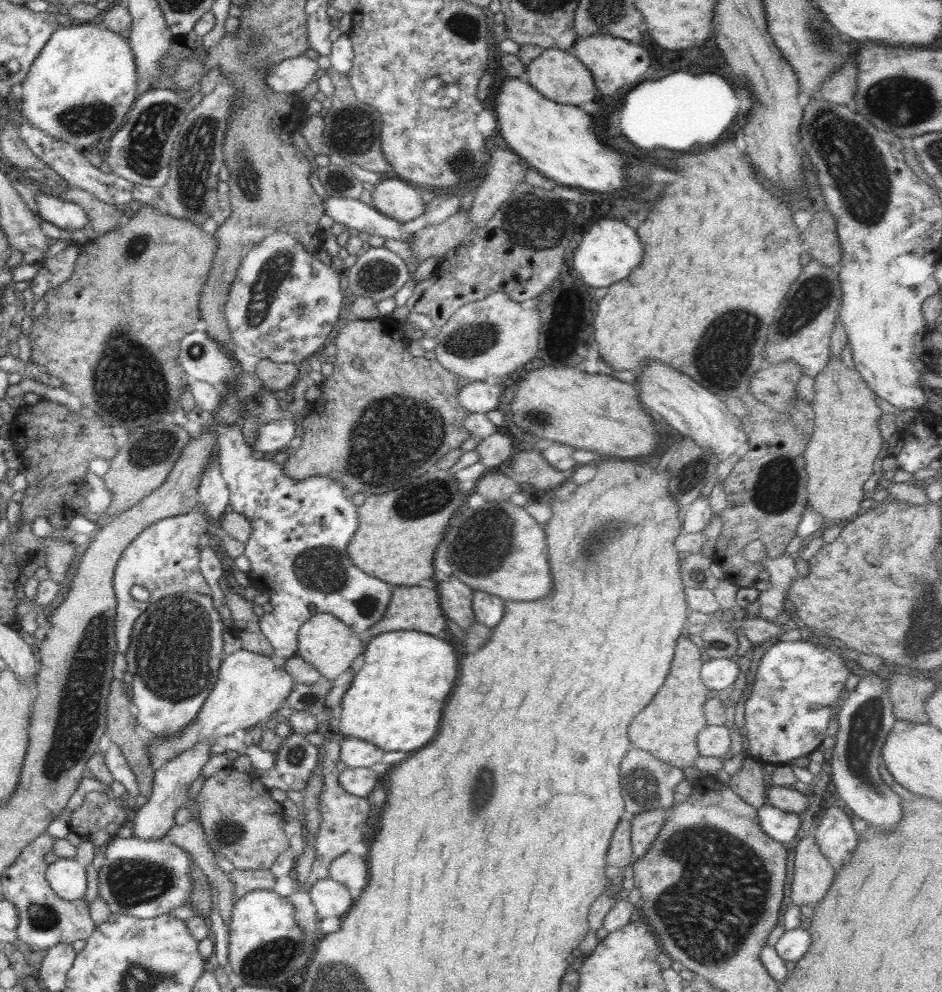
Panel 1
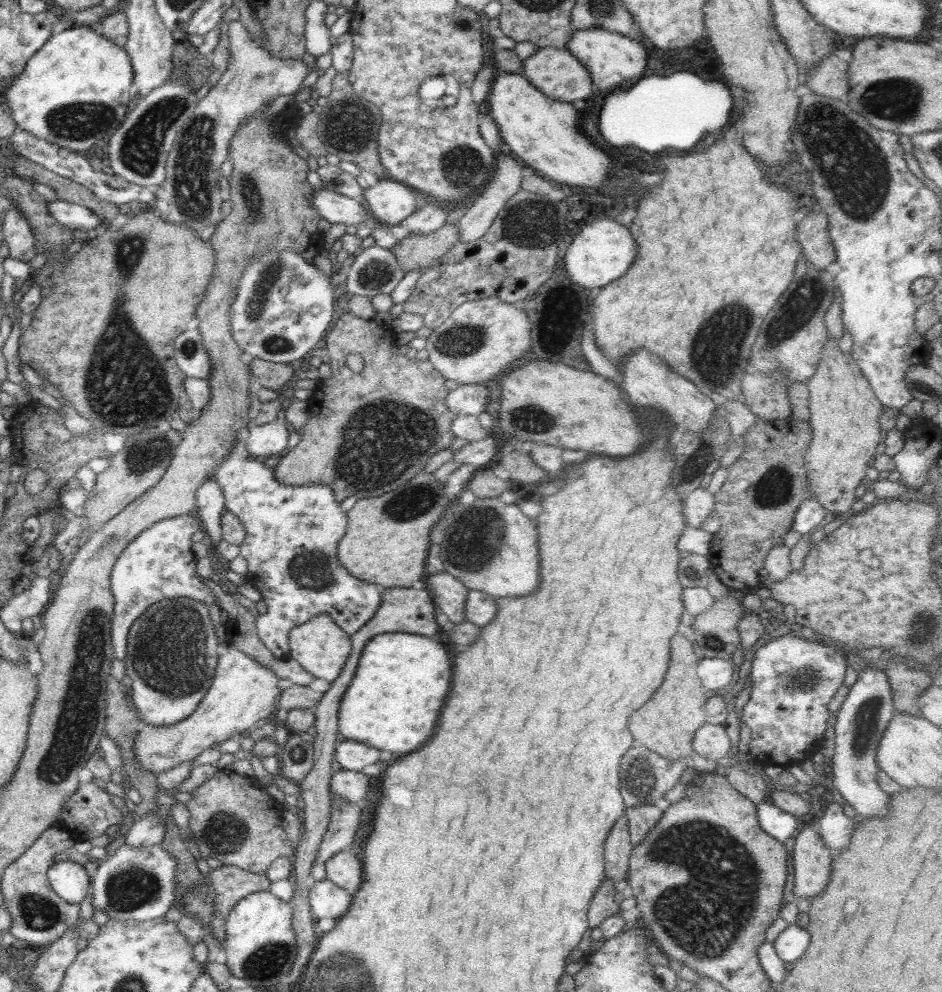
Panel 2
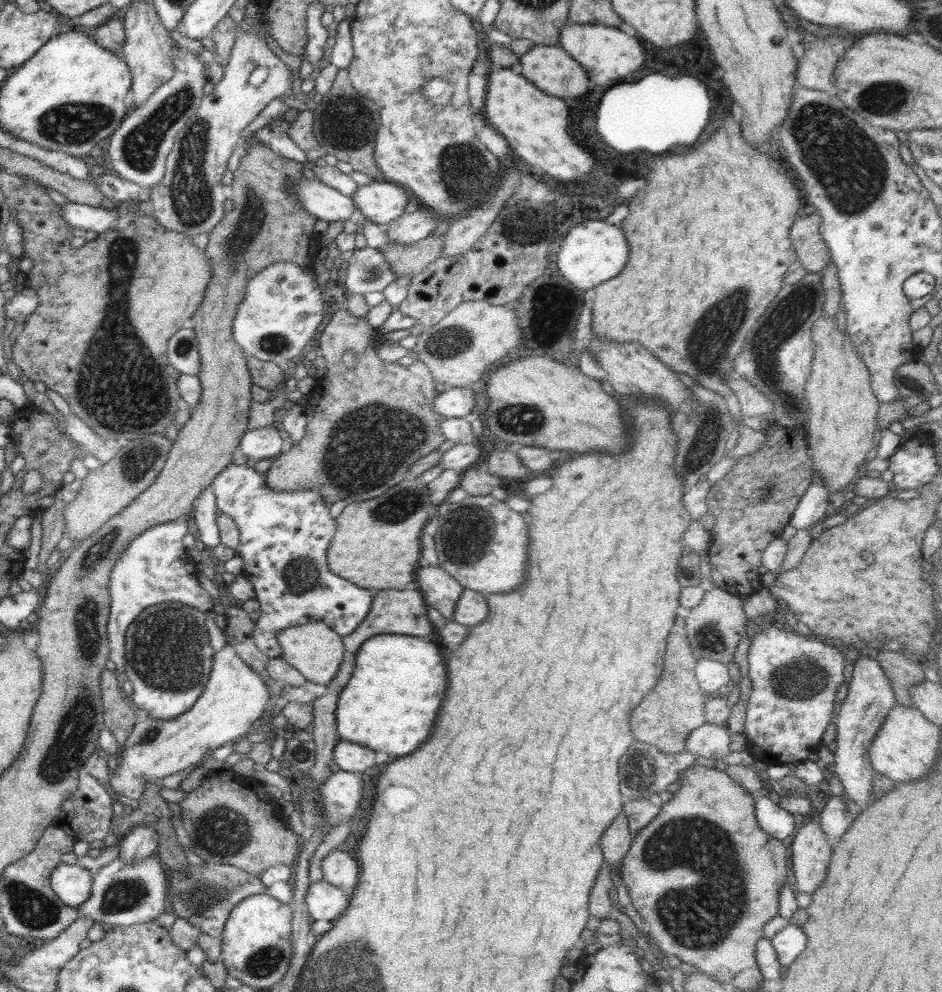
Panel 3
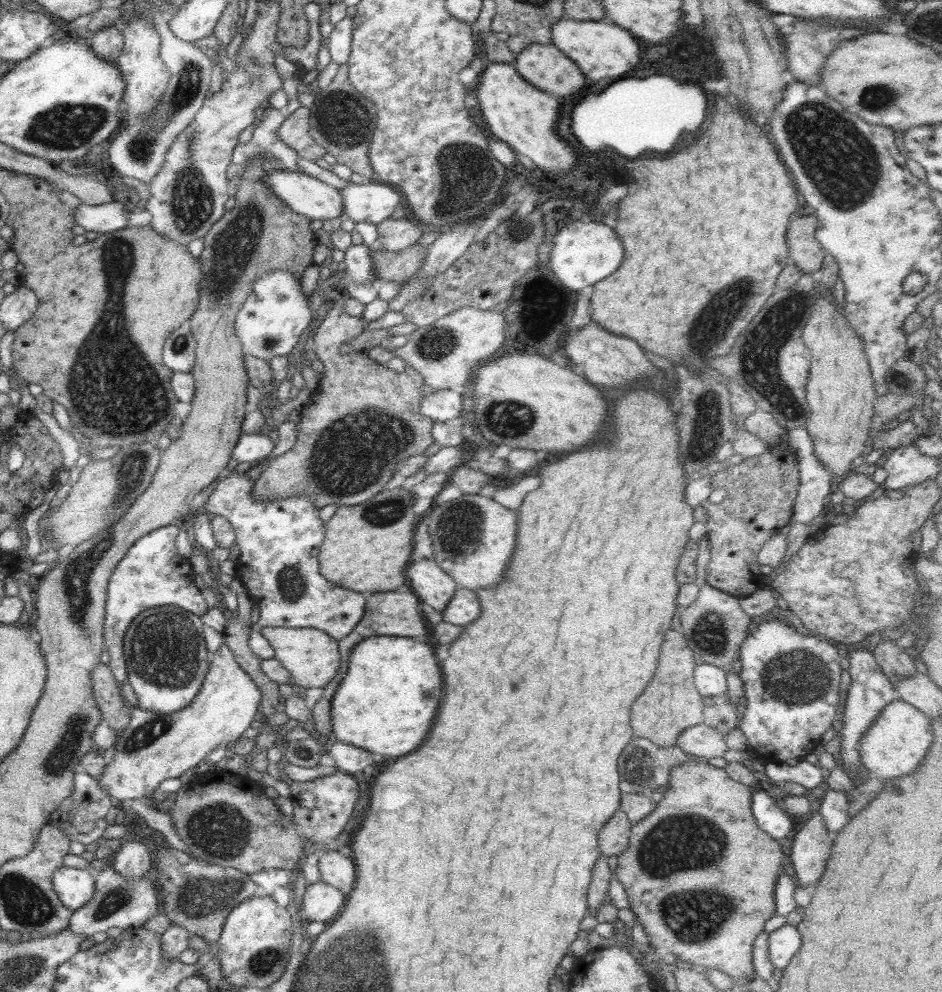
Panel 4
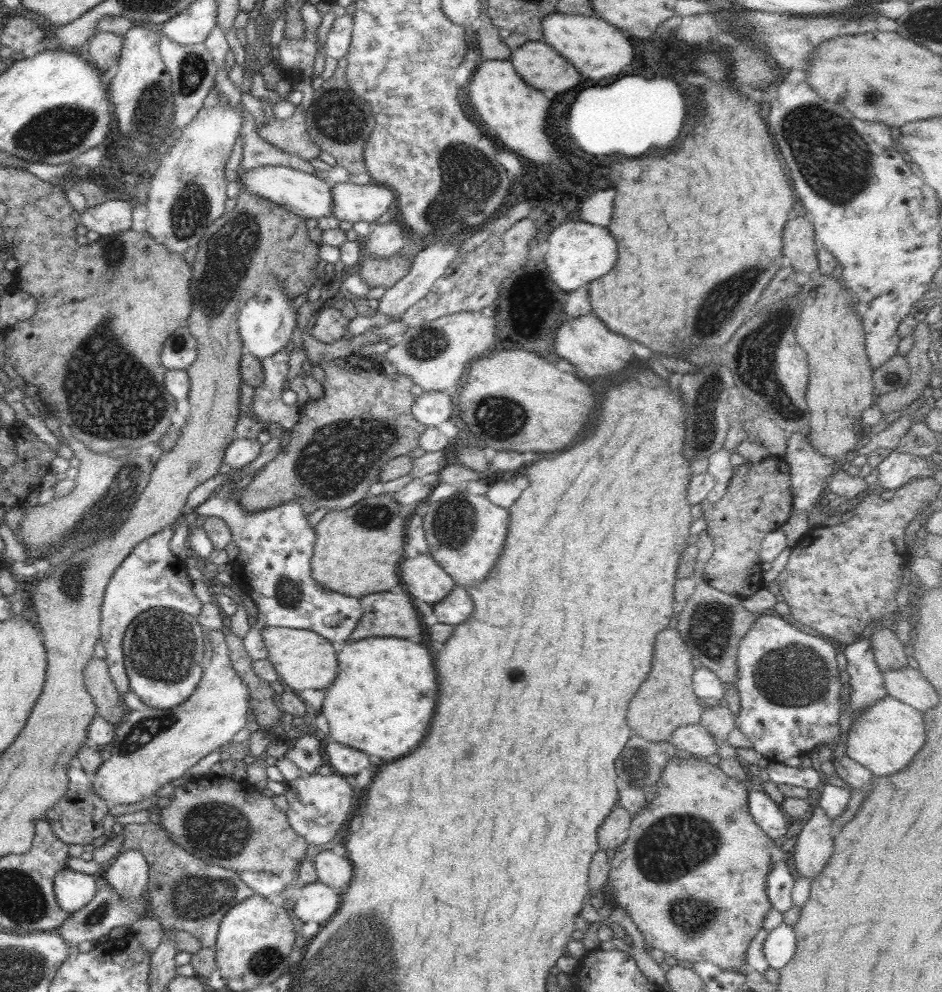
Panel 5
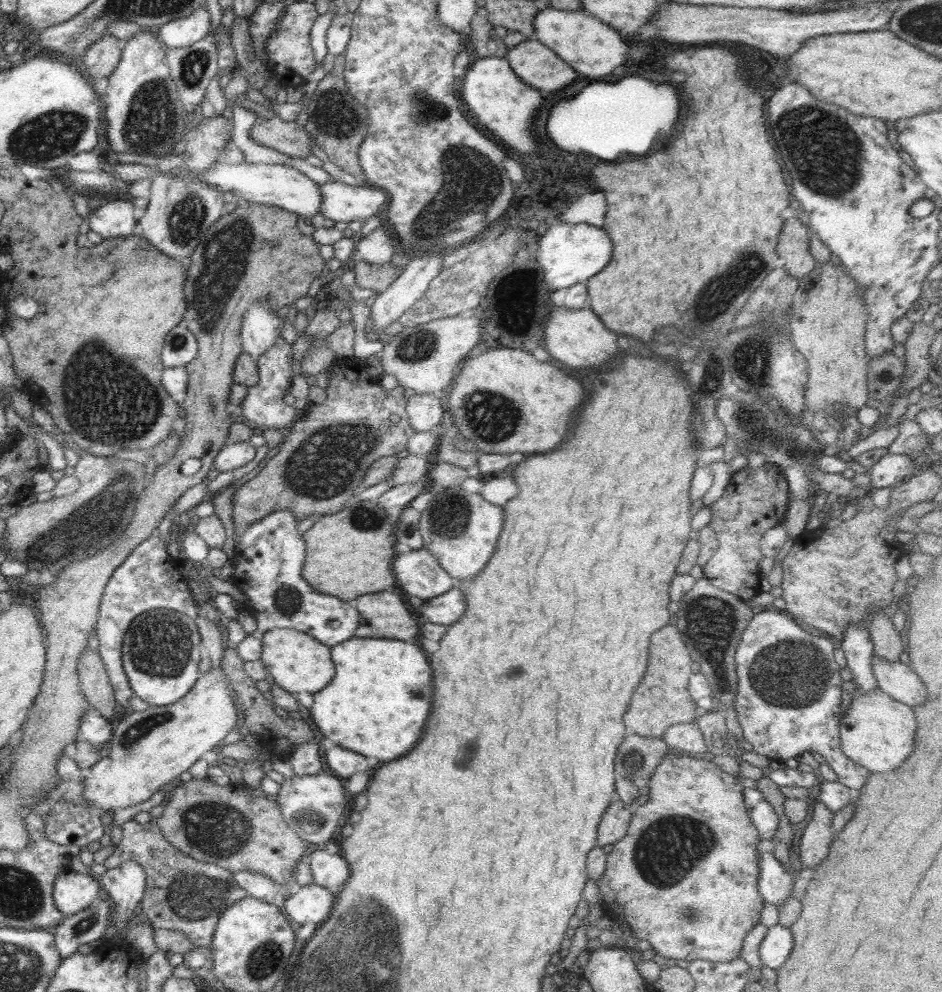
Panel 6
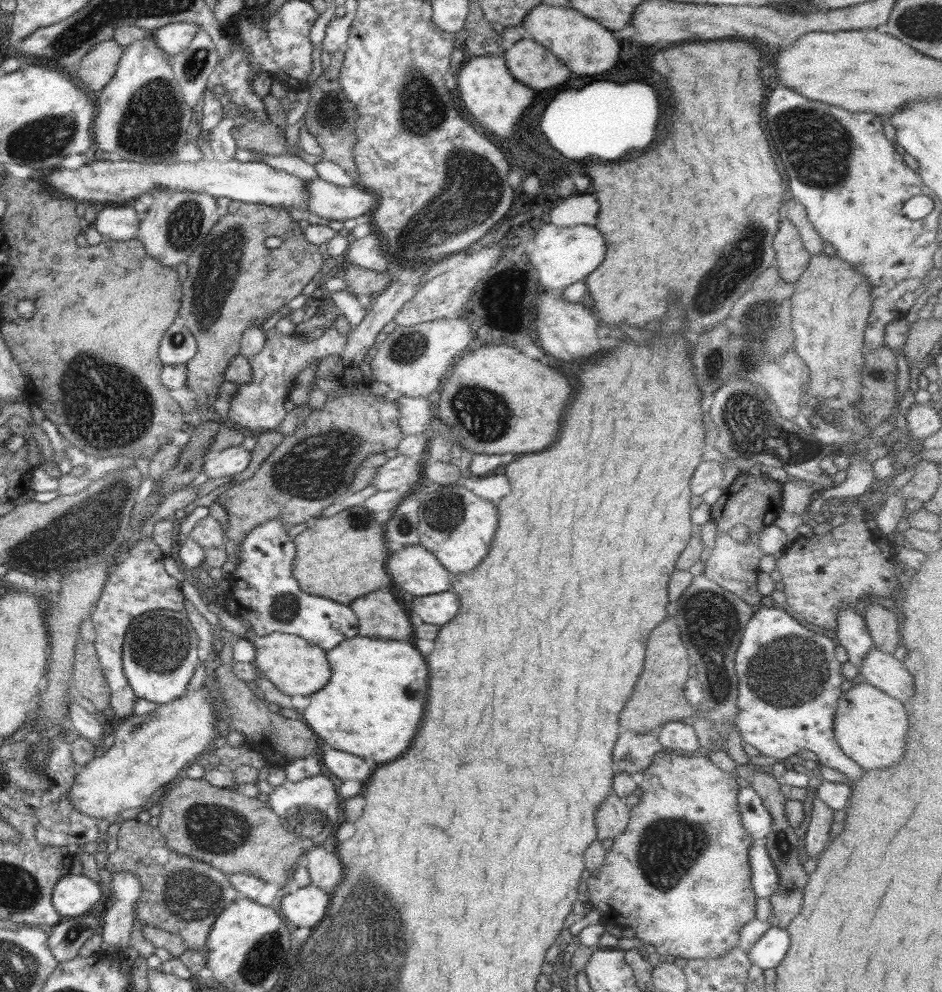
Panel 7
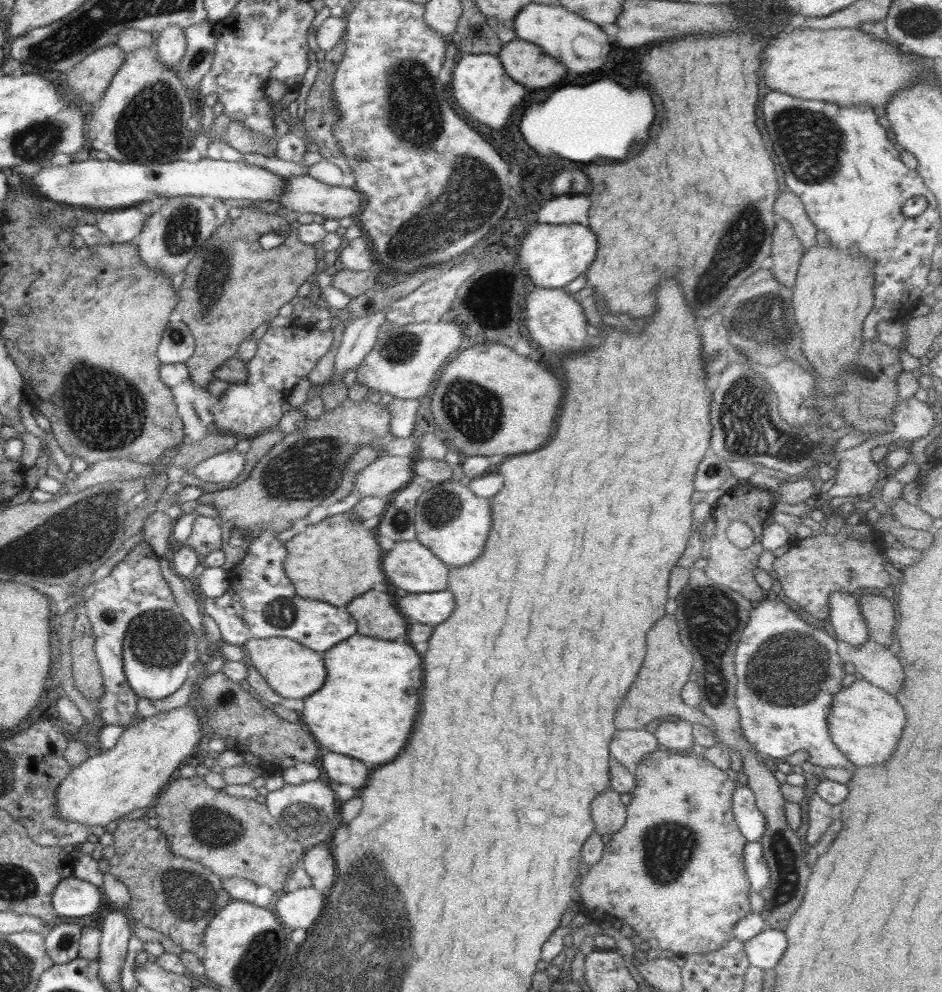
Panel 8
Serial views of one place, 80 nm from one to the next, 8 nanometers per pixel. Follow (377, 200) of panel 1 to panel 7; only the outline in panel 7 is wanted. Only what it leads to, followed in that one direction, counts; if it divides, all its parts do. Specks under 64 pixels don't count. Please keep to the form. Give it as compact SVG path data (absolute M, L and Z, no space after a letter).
M322 179L307 181L307 213L330 220L348 220L370 215L377 196L358 186L336 186Z

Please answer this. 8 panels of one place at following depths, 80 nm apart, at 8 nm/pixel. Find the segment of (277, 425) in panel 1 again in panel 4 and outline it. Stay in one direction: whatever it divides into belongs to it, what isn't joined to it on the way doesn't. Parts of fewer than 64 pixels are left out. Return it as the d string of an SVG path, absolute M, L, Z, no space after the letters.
M266 429L256 434L242 434L232 449L236 462L249 462L252 465L264 462L274 448L274 441L267 437Z

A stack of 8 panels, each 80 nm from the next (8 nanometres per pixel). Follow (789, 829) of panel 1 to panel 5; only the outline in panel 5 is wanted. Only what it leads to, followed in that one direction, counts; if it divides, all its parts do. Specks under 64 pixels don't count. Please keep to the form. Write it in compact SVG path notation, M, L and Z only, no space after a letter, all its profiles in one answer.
M764 791L748 793L750 815L755 824L772 840L780 840L787 834L791 821Z

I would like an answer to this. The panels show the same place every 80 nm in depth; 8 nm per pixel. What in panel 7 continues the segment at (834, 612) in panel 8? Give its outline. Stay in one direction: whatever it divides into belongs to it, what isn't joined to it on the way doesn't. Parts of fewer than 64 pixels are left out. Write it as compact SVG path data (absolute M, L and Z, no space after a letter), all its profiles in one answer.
M844 607L838 611L837 629L832 632L832 636L847 650L848 661L859 670L864 655L874 647L861 613L856 614L852 607Z

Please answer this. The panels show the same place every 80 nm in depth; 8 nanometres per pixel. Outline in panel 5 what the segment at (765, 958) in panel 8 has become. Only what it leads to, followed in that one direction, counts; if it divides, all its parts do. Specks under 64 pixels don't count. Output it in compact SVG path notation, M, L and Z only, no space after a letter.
M784 923L769 931L764 941L764 955L770 967L779 970L790 962L796 952L794 940L793 927Z

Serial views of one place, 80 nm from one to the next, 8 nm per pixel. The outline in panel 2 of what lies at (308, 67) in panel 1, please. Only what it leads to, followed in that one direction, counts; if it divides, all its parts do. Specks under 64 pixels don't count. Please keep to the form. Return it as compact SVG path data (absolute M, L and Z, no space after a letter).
M240 20L237 21L228 21L228 38L229 38L229 50L231 51L231 55L229 56L229 63L227 69L224 71L224 74L220 77L220 80L216 82L214 86L211 86L210 91L203 98L199 99L199 103L197 107L194 109L192 116L188 118L185 122L184 126L177 132L175 137L175 142L173 144L173 148L168 153L166 164L166 180L160 186L157 187L149 187L152 191L152 194L155 196L155 200L157 203L156 213L160 214L160 218L164 218L166 222L172 222L172 224L180 224L182 226L187 226L192 230L196 230L200 232L202 229L206 228L206 226L210 226L212 224L217 224L221 220L220 214L220 206L222 206L222 196L220 196L220 187L218 186L218 178L220 178L221 171L220 166L226 162L226 159L229 158L229 146L232 139L234 139L234 135L236 135L236 131L239 129L239 126L242 126L243 122L246 122L253 114L263 108L265 104L268 102L272 102L278 96L286 96L286 94L294 94L297 90L302 87L302 81L308 74L313 70L318 70L316 65L314 67L306 67L306 65L302 65L298 63L297 58L295 59L281 59L280 57L275 57L274 55L269 55L269 52L264 48L260 47L252 38L247 37L247 33L245 31L244 26L241 24Z

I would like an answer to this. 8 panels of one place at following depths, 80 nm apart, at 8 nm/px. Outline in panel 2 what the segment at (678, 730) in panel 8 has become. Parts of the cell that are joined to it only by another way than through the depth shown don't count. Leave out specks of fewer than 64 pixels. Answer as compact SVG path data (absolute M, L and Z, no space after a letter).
M708 722L700 726L692 741L695 754L712 760L730 755L731 745L725 726Z

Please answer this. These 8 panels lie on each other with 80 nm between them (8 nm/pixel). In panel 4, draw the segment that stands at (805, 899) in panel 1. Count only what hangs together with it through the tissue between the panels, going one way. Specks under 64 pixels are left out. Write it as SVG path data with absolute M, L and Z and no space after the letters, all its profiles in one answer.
M817 811L800 825L790 854L800 886L810 886L822 876L830 859L832 839L833 835L826 830L822 815Z

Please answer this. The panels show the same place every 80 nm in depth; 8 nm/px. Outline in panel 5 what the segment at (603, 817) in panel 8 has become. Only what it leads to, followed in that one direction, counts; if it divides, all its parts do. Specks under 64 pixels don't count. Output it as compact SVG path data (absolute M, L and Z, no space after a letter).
M617 804L614 807L597 831L599 851L616 849L628 840L631 818L622 805Z

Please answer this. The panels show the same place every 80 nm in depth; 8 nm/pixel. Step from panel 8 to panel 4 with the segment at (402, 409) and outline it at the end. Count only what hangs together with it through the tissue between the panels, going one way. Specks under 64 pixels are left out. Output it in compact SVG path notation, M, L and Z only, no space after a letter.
M440 389L422 397L420 413L434 422L460 418L466 392L461 389Z

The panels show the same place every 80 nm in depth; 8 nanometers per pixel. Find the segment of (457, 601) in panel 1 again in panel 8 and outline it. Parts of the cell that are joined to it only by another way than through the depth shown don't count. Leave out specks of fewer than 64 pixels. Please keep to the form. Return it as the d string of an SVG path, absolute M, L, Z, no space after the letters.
M417 539L395 543L390 551L384 553L381 566L387 581L399 589L405 590L406 593L435 593L448 588L449 566L444 564L427 546L424 546Z

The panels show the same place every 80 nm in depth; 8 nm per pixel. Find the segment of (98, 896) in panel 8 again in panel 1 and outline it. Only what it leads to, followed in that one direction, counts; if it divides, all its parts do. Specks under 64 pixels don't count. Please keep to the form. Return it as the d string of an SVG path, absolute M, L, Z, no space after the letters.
M58 858L47 866L45 878L50 889L63 900L80 901L87 892L87 872L75 859Z

